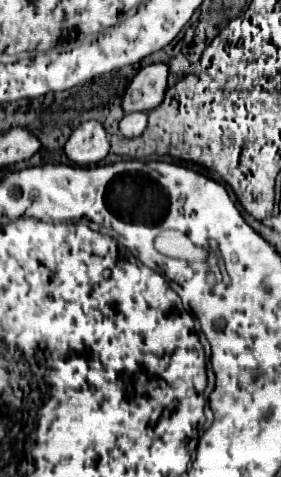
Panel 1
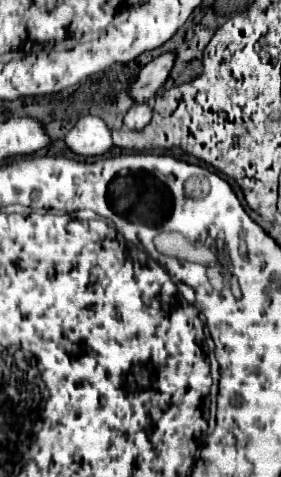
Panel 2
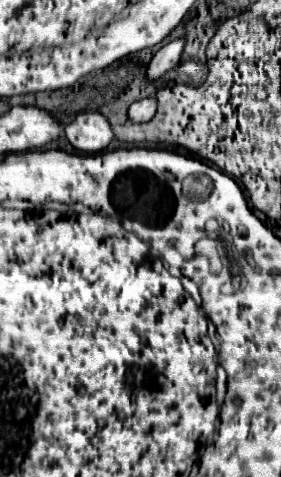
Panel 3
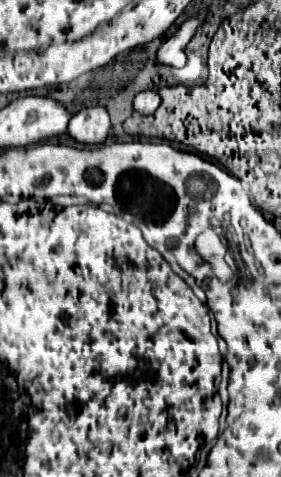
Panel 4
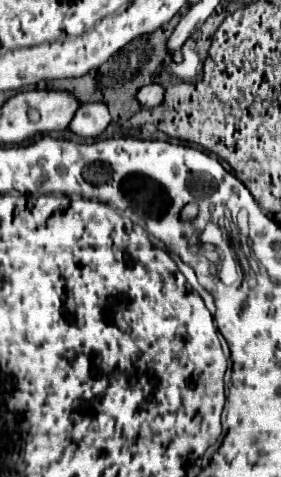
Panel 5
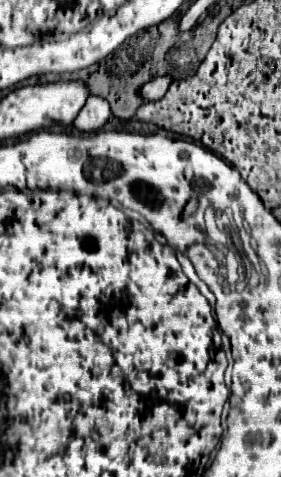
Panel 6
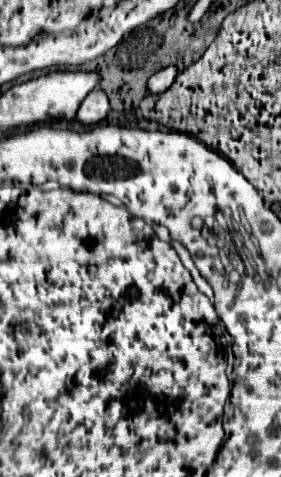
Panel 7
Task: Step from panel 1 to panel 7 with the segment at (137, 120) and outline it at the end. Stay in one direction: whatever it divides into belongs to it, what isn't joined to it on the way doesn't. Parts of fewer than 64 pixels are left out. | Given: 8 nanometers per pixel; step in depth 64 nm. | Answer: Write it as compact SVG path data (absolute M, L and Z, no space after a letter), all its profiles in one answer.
M166 66L166 68L158 70L158 72L148 80L148 90L150 90L152 94L164 92L166 88L170 88L170 84L172 84L174 78L176 78L176 74L178 74L178 68L176 68L176 66Z

